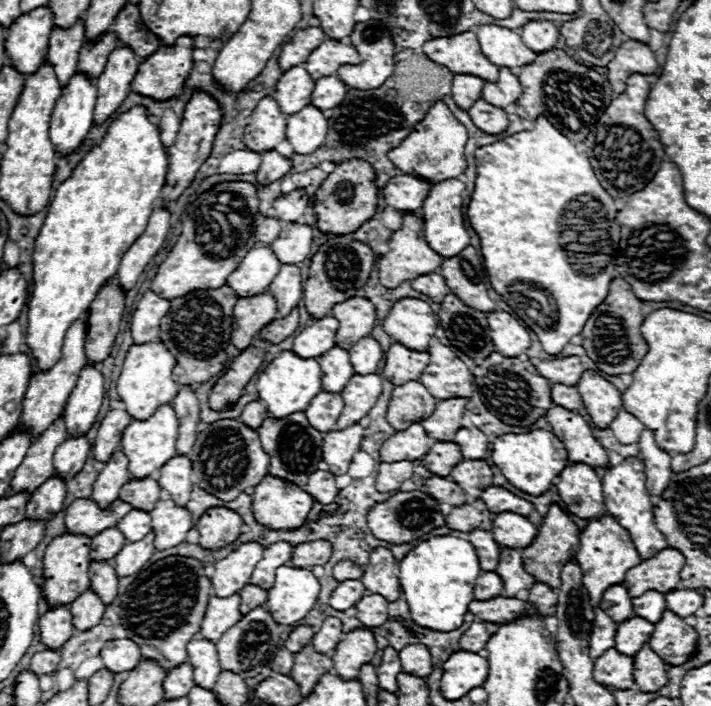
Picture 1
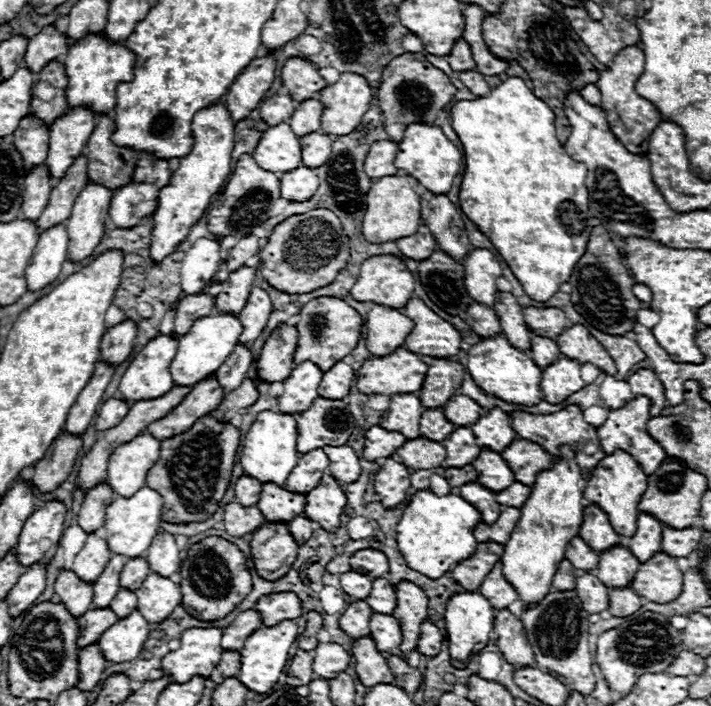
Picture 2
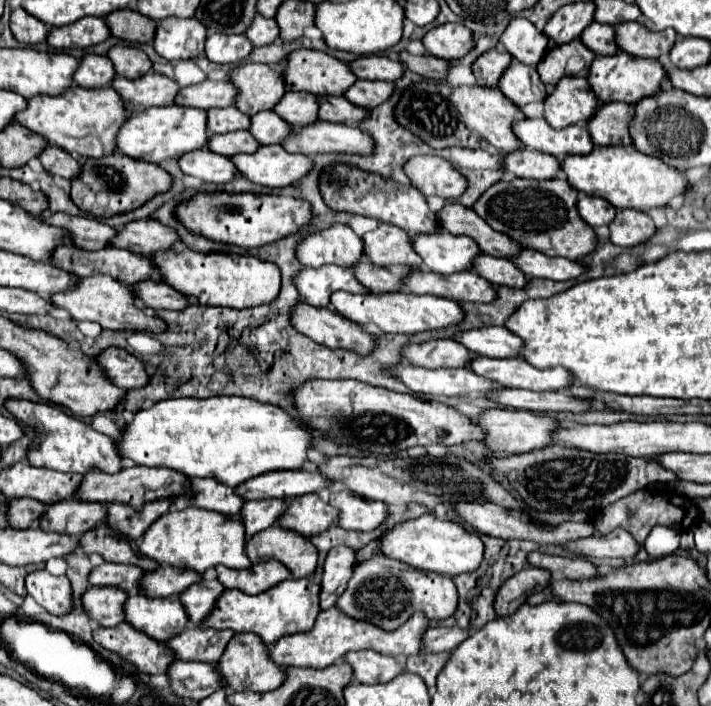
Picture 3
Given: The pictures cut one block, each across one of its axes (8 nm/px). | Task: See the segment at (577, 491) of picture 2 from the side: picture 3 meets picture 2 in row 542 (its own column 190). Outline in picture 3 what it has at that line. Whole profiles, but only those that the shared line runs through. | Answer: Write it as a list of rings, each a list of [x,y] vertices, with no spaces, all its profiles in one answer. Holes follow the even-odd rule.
[[[188,506],[184,510],[168,510],[166,514],[162,514],[142,536],[140,552],[156,560],[158,564],[168,564],[174,568],[192,568],[200,574],[218,564],[228,568],[252,566],[250,558],[246,556],[242,516],[230,516],[198,506]]]

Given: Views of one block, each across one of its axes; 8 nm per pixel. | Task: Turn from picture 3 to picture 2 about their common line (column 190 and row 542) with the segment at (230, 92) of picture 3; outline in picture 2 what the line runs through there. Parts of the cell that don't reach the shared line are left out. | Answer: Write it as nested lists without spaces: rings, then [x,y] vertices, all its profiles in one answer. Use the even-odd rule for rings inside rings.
[[[92,532],[88,534],[84,548],[74,558],[74,572],[78,572],[82,580],[96,580],[104,572],[110,556],[112,552],[106,540],[96,536],[96,532]]]

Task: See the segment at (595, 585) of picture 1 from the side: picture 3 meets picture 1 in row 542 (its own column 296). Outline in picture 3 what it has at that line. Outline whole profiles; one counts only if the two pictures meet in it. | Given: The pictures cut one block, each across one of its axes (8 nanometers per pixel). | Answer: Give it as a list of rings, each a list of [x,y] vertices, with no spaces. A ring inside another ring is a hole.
[[[288,578],[278,586],[256,596],[250,596],[240,590],[226,590],[222,598],[218,598],[218,604],[212,610],[212,614],[200,626],[208,626],[216,630],[230,628],[234,632],[254,632],[266,644],[274,644],[282,636],[312,630],[316,616],[320,614],[318,590],[320,584],[312,584],[308,578]]]

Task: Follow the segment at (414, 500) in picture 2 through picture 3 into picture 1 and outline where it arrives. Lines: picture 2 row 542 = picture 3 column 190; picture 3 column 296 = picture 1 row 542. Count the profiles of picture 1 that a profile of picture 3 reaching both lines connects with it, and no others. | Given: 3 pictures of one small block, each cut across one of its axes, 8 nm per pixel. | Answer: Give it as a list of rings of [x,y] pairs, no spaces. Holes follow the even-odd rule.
[[[432,536],[420,542],[398,564],[402,594],[408,602],[410,618],[422,628],[452,632],[464,622],[470,600],[474,600],[474,580],[482,574],[476,550],[470,542],[454,536]]]

